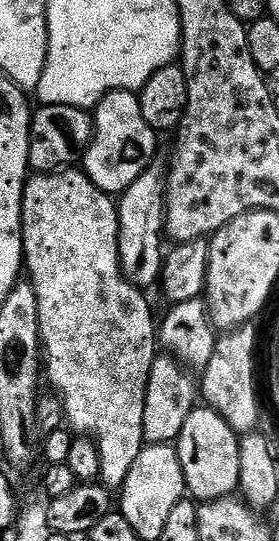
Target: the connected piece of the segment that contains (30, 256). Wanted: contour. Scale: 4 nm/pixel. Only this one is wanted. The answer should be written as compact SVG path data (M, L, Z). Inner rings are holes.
M57 170L47 174L36 174L24 185L24 268L32 277L30 283L38 298L38 322L40 339L46 353L46 376L52 379L55 391L64 402L64 415L67 423L77 433L94 437L100 450L100 475L109 489L119 490L124 487L126 474L134 466L134 458L146 446L142 430L142 414L146 414L146 390L150 382L150 370L158 355L158 320L152 317L152 308L141 289L135 288L120 273L120 214L118 204L109 193L102 189L83 170Z

